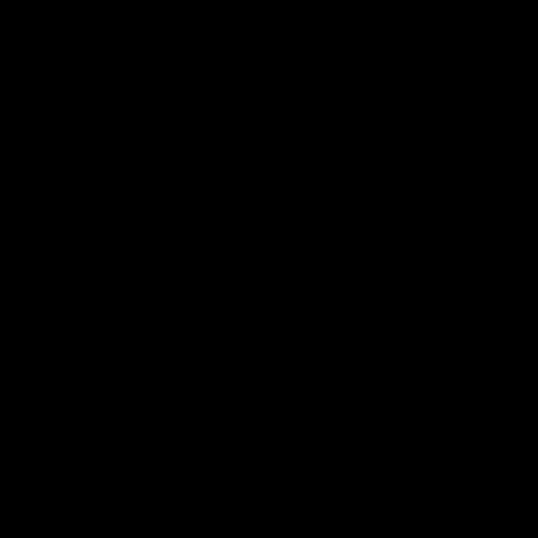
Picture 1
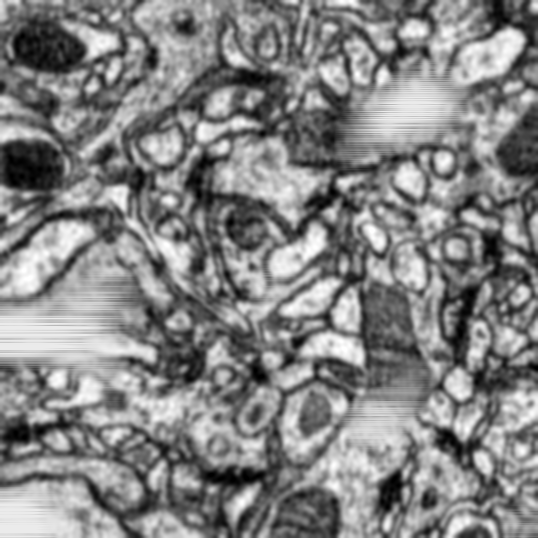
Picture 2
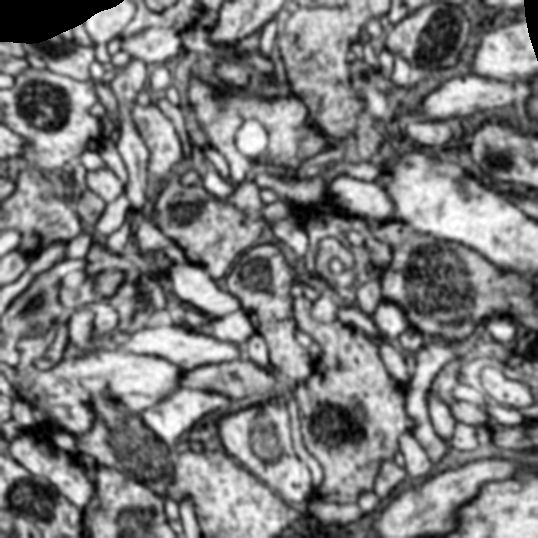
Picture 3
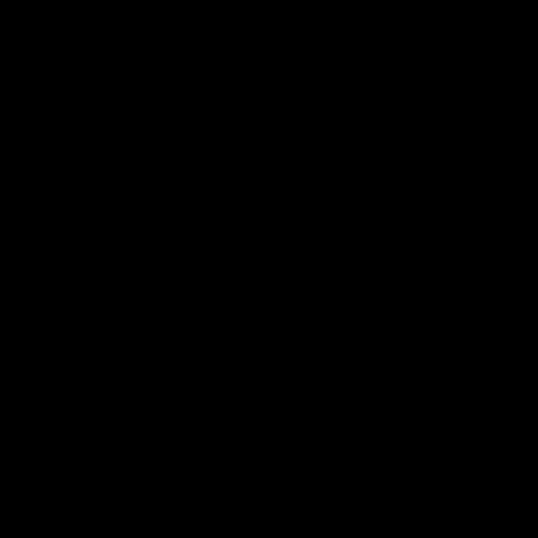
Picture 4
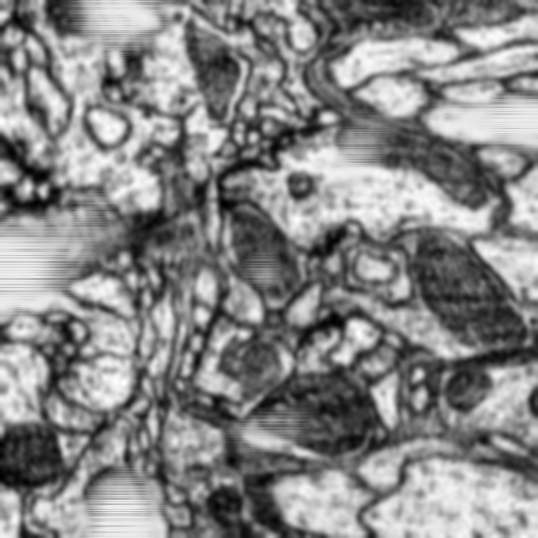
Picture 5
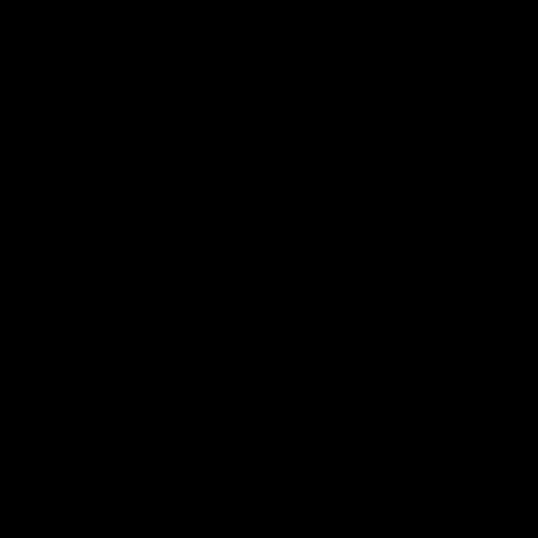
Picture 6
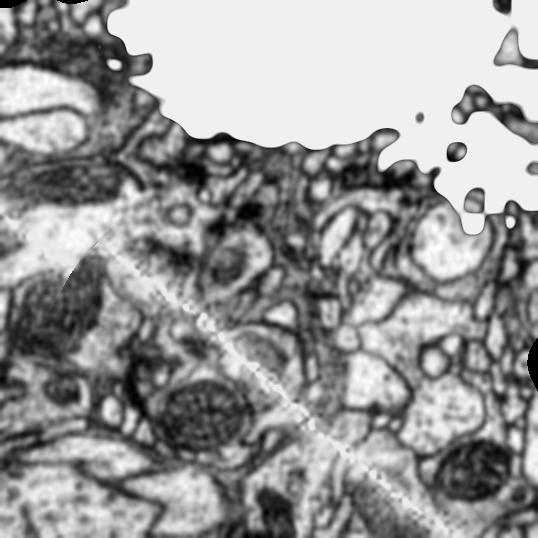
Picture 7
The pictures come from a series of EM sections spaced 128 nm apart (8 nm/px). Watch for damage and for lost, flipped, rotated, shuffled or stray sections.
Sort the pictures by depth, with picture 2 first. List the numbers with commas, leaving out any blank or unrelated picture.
2, 3, 7, 5

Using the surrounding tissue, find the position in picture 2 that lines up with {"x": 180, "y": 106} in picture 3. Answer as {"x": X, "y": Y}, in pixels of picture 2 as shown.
{"x": 307, "y": 42}

